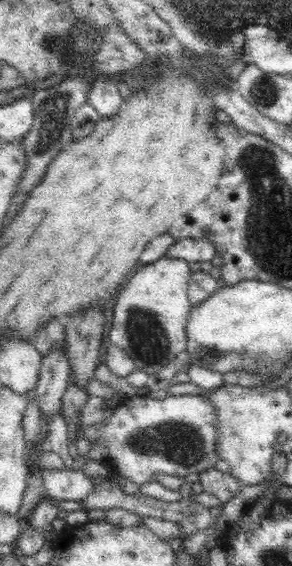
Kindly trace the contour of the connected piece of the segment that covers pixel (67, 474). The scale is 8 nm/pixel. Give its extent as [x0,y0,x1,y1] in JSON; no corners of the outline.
[43,469,92,501]

